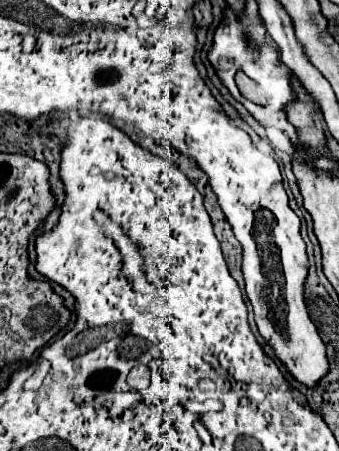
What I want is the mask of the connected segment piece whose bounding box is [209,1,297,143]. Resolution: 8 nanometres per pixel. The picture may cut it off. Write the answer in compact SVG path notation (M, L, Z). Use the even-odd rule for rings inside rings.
M249 1L249 17L241 17L241 21L237 21L237 17L233 17L233 13L227 13L227 23L229 23L229 31L215 31L213 37L213 47L209 51L209 61L215 67L217 75L223 79L223 83L227 85L227 89L231 91L231 95L241 101L247 111L263 125L263 127L277 127L281 129L285 135L289 135L289 139L293 143L297 143L297 133L295 127L289 125L287 117L285 117L285 105L289 101L293 101L295 93L289 85L289 77L287 71L283 69L283 63L279 61L279 53L275 49L271 49L271 45L265 41L265 27L257 21L257 17L253 17L253 13L257 13L257 5L253 5L253 1ZM241 71L245 73L249 79L253 79L255 83L259 83L263 89L267 89L269 95L269 105L257 105L253 101L249 101L247 97L241 95L237 83L235 83L235 73Z

